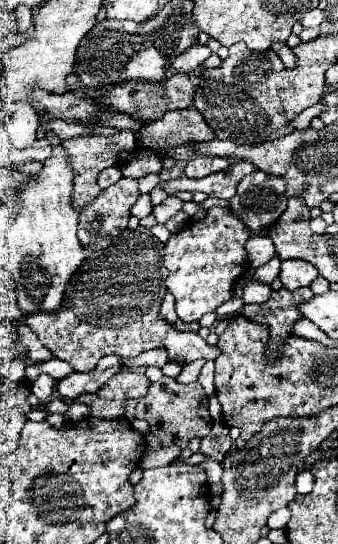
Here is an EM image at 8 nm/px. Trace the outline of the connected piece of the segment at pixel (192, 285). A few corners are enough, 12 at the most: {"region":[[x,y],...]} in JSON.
{"region":[[229,207],[171,234],[165,284],[199,322],[247,270]]}

